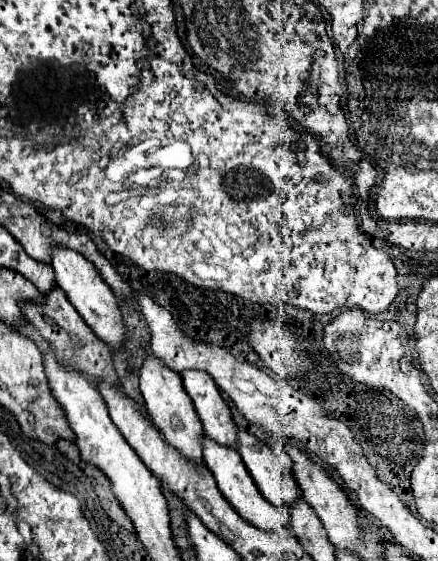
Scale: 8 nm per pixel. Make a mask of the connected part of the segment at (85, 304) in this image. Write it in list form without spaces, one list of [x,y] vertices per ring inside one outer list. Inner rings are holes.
[[[51,247],[51,267],[55,271],[55,283],[65,291],[71,305],[77,309],[77,313],[85,319],[85,323],[93,329],[93,333],[103,339],[111,349],[119,349],[125,343],[125,327],[121,323],[119,305],[111,291],[111,287],[103,281],[95,265],[85,259],[83,255],[77,255],[77,251],[69,247]]]

